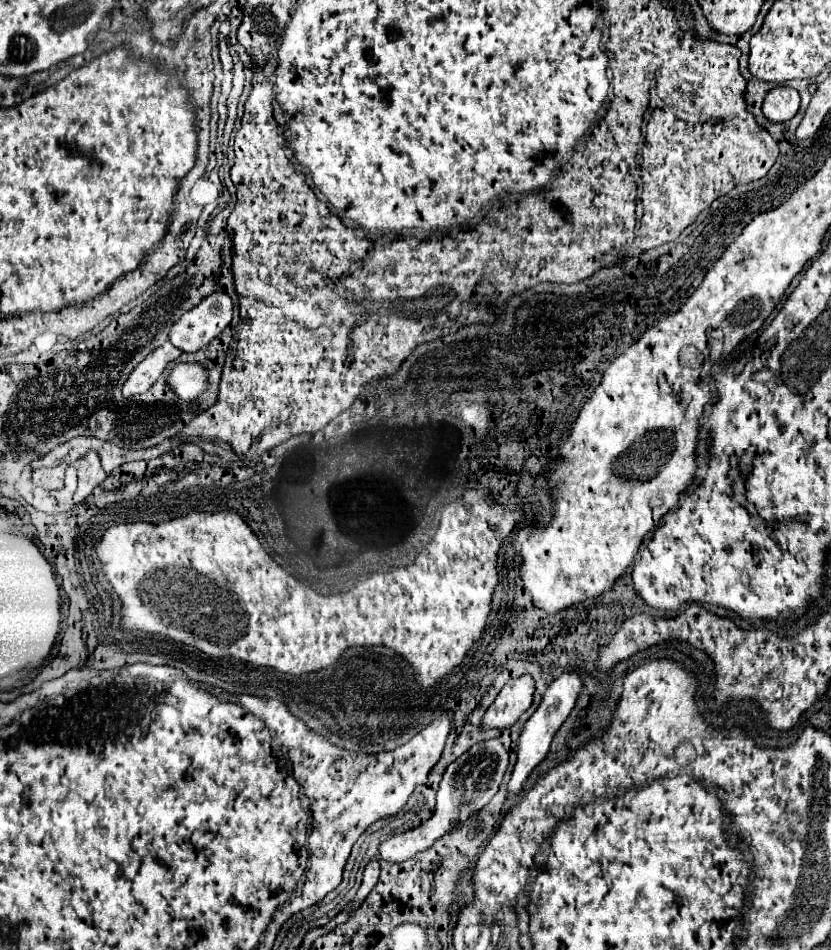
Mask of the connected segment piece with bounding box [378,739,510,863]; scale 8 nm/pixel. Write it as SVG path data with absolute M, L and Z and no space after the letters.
M488 739L488 741L480 741L480 743L472 745L464 755L460 755L454 763L448 765L448 769L440 781L434 815L428 821L420 823L418 827L398 833L398 835L390 837L388 841L380 843L380 847L378 847L380 859L390 861L390 863L402 863L402 861L414 857L416 853L432 847L432 843L436 839L440 839L442 835L452 831L452 827L456 823L462 823L462 819L468 819L468 815L474 815L476 811L480 811L480 807L484 807L496 795L498 785L502 783L502 777L508 771L508 765L510 765L510 753L508 753L508 749L504 749L500 739Z

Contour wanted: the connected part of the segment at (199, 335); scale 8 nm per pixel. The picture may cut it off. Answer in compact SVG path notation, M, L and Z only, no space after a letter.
M212 293L174 323L170 343L180 351L198 351L230 325L232 313L230 295Z

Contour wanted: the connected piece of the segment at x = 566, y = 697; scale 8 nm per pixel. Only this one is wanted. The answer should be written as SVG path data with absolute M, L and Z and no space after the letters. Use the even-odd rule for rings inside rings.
M570 667L568 671L564 671L556 681L552 681L544 693L544 699L540 703L540 707L534 711L534 715L524 723L524 729L520 733L518 739L518 761L516 767L512 771L512 779L508 783L508 795L518 795L522 791L522 785L528 777L528 773L546 757L548 749L550 749L550 741L554 737L554 733L560 729L560 725L566 721L566 717L570 715L570 711L574 709L574 703L578 699L578 693L582 691L582 677L580 671L576 667Z

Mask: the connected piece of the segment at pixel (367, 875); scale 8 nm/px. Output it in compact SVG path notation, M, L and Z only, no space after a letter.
M372 859L366 869L364 869L364 877L362 877L362 885L356 893L356 899L354 901L364 901L368 897L368 893L374 889L374 885L378 883L378 875L380 875L380 863L378 859Z

